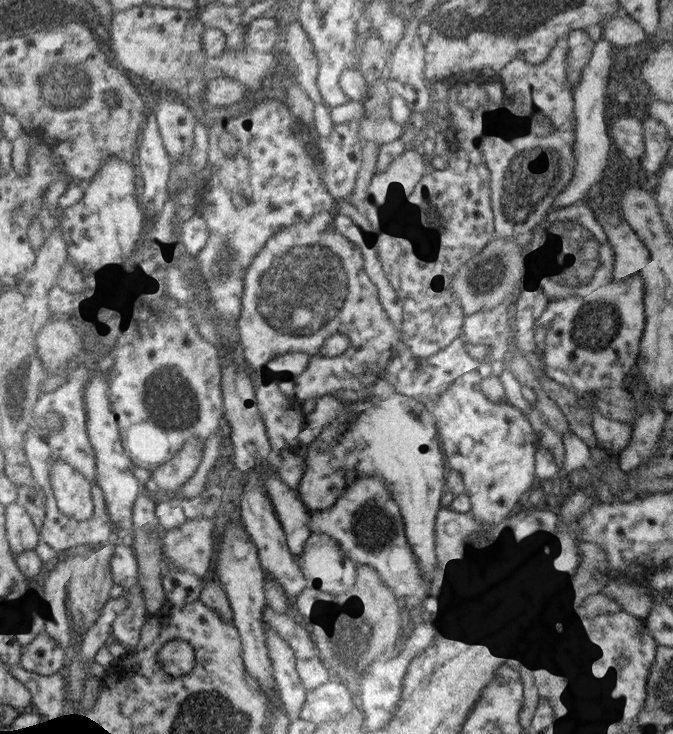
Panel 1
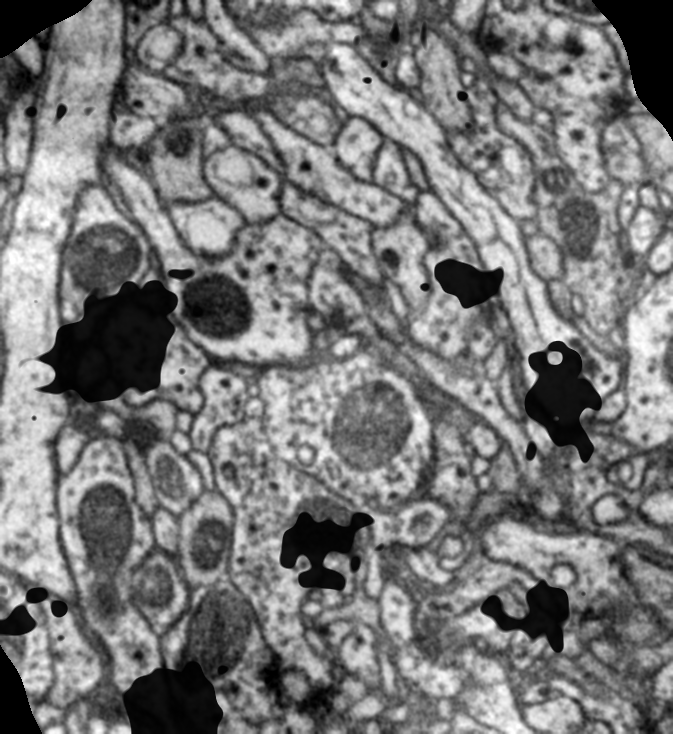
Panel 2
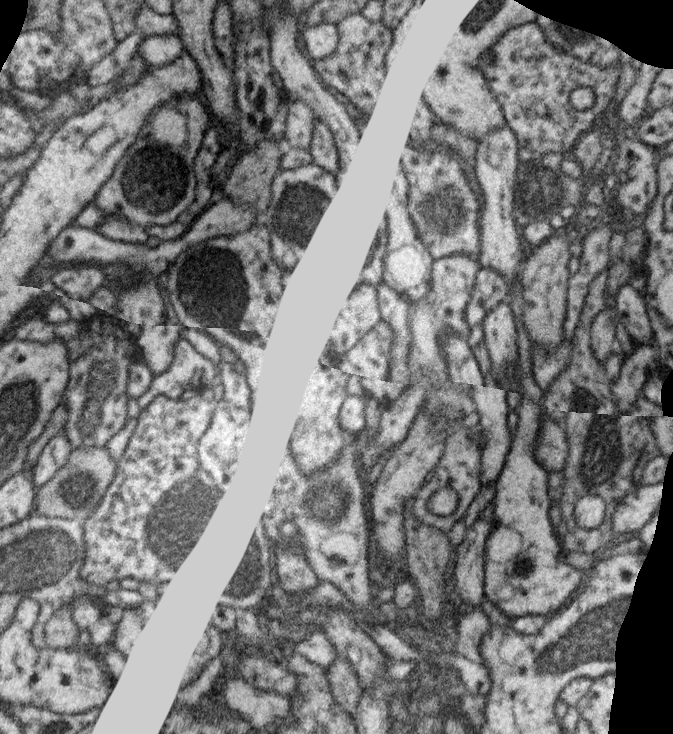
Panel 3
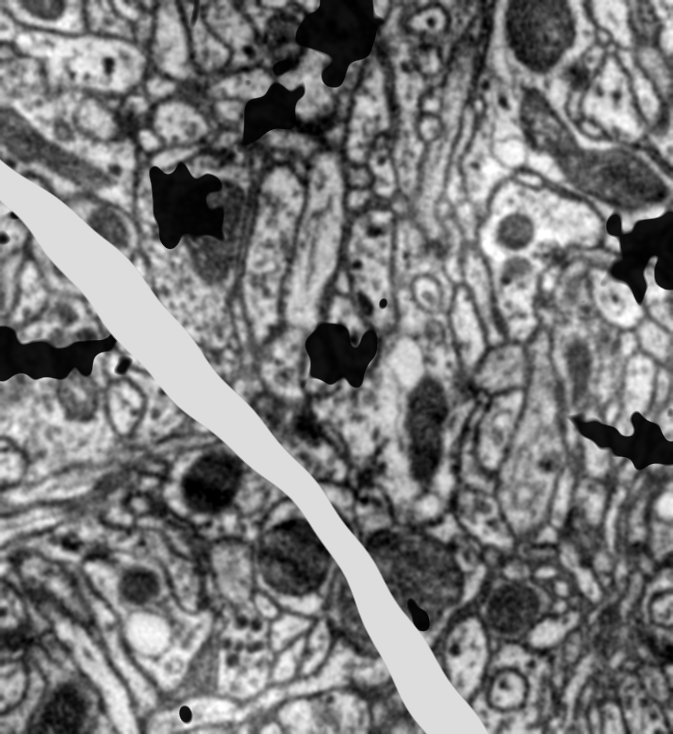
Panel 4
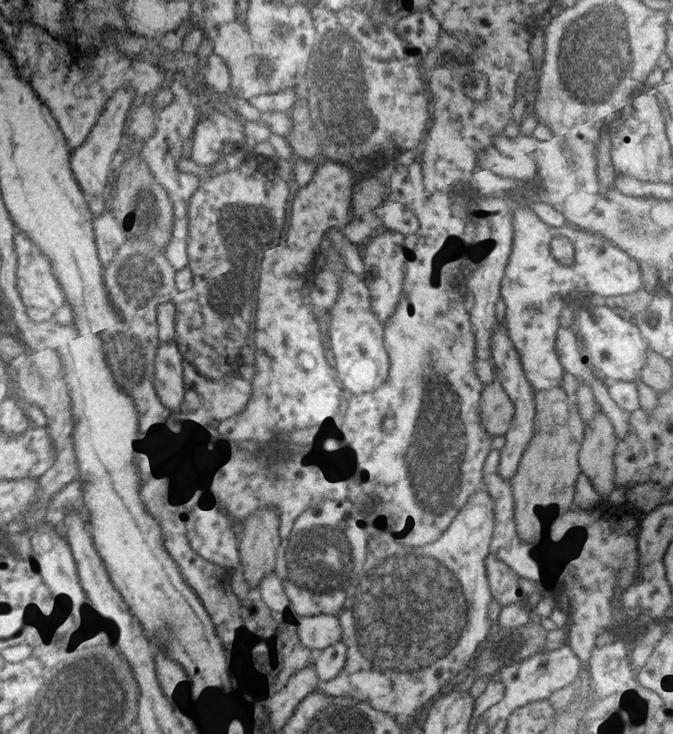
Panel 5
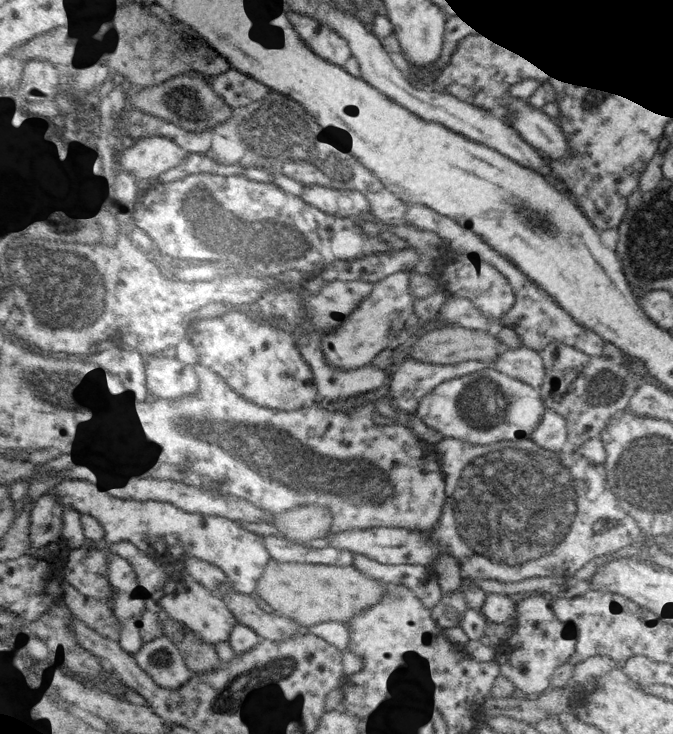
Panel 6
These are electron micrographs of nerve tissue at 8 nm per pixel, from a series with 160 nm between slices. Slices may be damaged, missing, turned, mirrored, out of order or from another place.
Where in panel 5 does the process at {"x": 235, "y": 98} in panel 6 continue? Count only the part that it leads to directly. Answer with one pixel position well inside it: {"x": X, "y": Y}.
{"x": 108, "y": 236}

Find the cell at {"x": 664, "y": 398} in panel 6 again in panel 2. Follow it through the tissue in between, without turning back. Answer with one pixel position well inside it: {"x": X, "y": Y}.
{"x": 243, "y": 130}

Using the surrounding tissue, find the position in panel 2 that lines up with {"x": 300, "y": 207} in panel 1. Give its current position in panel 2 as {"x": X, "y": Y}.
{"x": 407, "y": 499}

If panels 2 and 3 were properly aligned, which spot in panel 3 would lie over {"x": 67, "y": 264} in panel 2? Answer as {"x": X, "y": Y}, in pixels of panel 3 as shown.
{"x": 125, "y": 167}

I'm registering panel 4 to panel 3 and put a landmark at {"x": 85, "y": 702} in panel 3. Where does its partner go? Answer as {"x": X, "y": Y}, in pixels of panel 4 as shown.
{"x": 130, "y": 41}

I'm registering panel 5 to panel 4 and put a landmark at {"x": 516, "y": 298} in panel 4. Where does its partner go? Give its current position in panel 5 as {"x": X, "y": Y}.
{"x": 533, "y": 337}

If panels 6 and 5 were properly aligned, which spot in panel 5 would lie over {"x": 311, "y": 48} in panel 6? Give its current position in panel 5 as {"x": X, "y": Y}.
{"x": 49, "y": 278}

